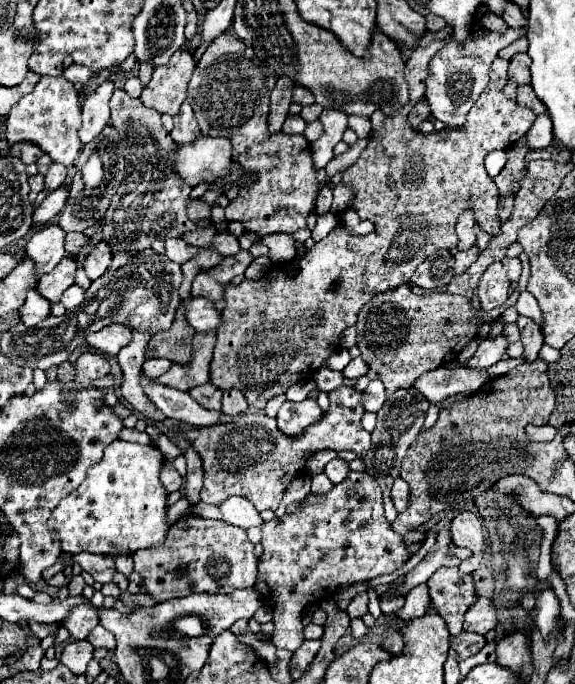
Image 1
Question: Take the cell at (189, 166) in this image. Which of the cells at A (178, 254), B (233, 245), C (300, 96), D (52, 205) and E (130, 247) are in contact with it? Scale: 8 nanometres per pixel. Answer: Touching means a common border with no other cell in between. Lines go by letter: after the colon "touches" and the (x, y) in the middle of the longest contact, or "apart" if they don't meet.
A: apart
B: apart
C: apart
D: apart
E: touches (175, 169)

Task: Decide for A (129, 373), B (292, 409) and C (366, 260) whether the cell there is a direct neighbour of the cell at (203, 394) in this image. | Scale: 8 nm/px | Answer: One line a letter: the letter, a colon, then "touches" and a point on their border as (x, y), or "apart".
A: apart
B: apart
C: touches (215, 385)

